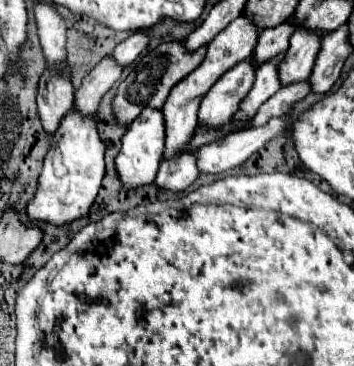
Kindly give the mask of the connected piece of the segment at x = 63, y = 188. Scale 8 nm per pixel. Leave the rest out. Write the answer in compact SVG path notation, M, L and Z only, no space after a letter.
M71 110L63 118L59 130L51 138L51 148L37 180L37 192L25 208L31 224L67 226L89 212L105 174L105 144L99 140L95 122L95 116L83 116L77 110Z

